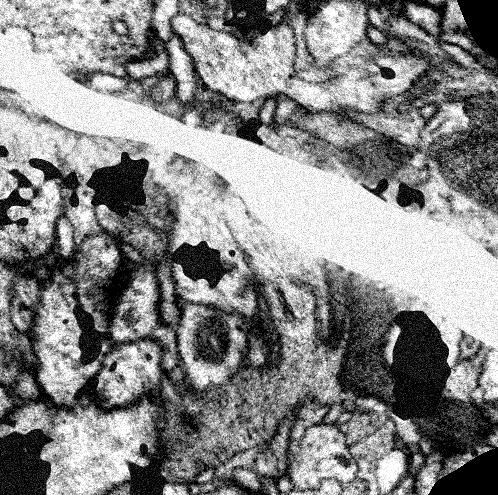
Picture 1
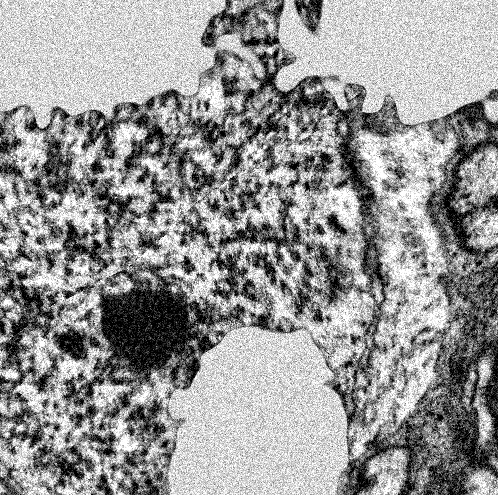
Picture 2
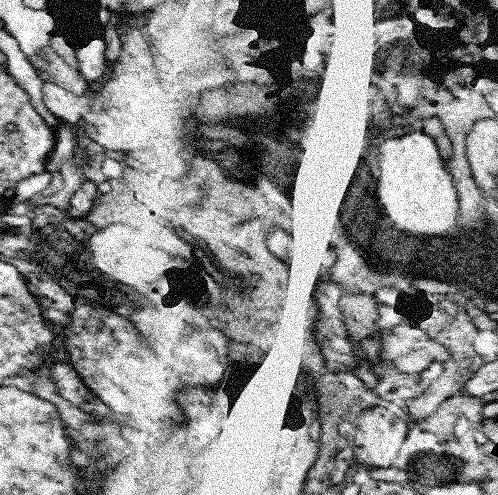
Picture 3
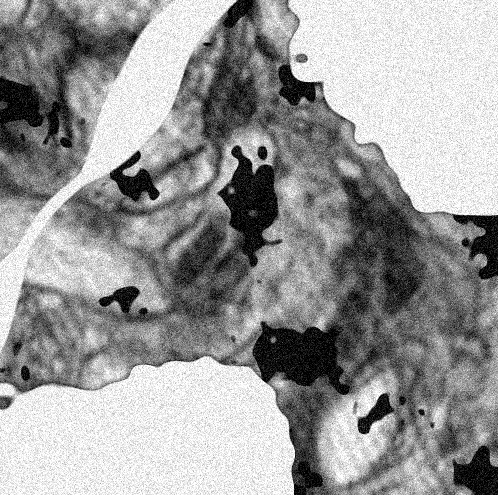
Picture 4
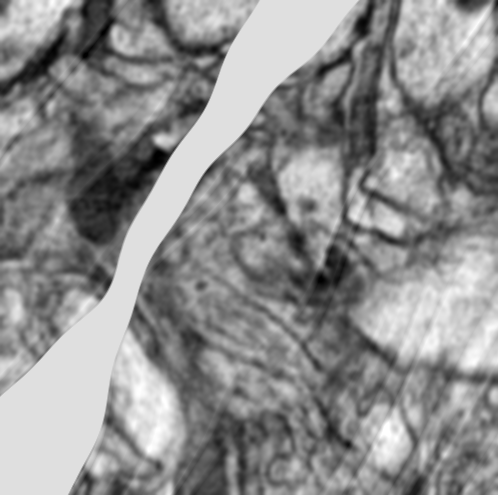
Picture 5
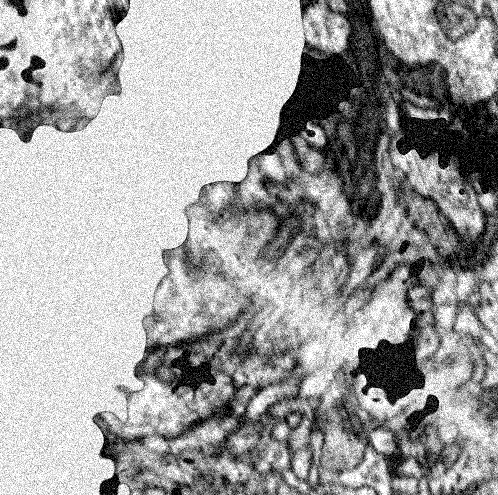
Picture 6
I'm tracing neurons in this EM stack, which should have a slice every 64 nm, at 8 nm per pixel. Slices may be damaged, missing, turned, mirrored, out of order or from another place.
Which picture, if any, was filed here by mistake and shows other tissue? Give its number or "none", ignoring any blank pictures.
2

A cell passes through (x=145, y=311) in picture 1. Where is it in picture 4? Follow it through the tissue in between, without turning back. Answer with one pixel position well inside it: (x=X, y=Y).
(x=194, y=174)

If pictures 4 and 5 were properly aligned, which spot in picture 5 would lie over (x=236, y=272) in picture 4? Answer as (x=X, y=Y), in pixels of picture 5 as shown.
(x=305, y=282)

